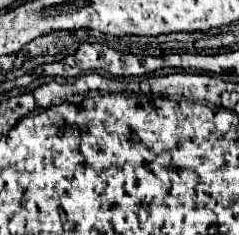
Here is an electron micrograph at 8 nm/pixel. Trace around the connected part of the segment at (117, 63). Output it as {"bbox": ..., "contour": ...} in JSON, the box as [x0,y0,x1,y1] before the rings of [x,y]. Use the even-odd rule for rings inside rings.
{"bbox":[42,43,144,77],"contour":[[[84,43],[76,51],[76,55],[68,55],[58,63],[42,65],[44,75],[60,75],[60,77],[74,77],[88,69],[104,69],[116,77],[136,77],[144,75],[144,57],[124,55],[102,45]]]}

